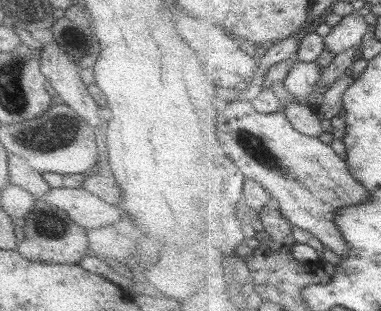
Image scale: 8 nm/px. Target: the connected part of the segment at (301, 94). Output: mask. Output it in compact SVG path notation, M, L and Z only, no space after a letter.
M298 61L287 72L287 77L283 81L284 87L292 94L299 103L309 106L312 109L317 108L316 102L309 102L311 94L314 91L319 92L319 102L322 100L322 94L330 86L317 86L317 82L323 73L323 67L316 64L315 61Z

